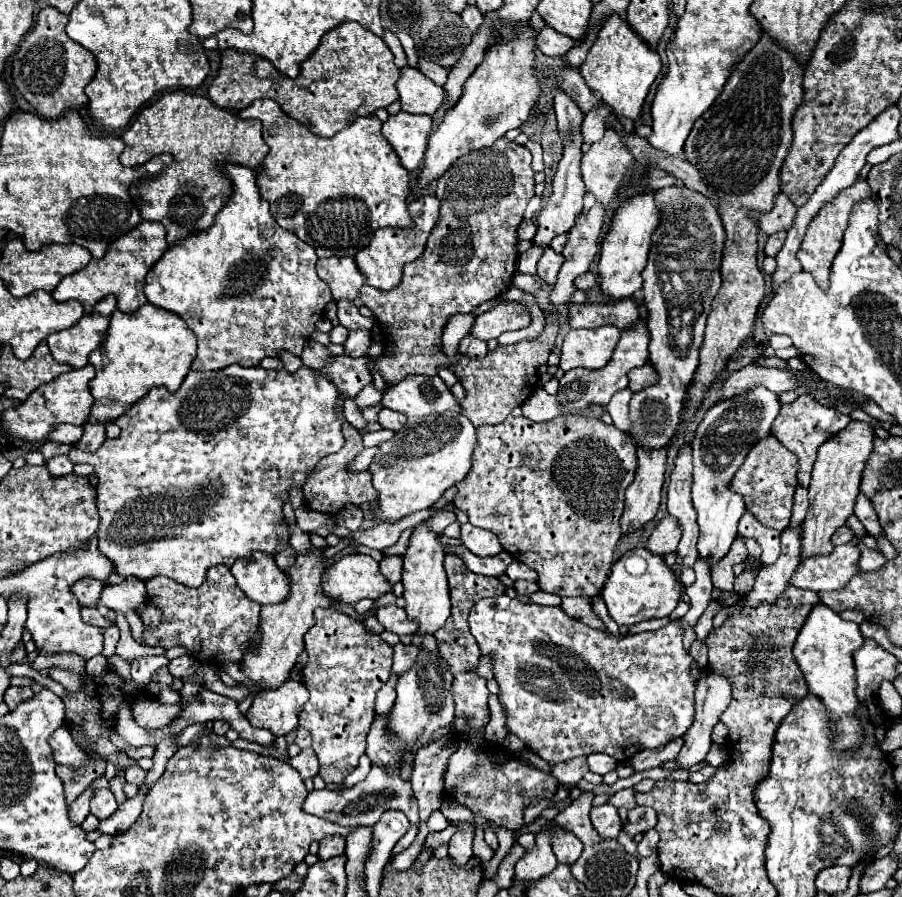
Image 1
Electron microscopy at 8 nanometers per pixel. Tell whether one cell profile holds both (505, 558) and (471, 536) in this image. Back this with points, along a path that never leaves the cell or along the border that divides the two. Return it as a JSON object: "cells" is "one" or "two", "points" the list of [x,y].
{"cells":"two","points":[[463,544],[465,548],[469,549],[469,552],[474,553],[478,557],[493,557],[503,550]]}

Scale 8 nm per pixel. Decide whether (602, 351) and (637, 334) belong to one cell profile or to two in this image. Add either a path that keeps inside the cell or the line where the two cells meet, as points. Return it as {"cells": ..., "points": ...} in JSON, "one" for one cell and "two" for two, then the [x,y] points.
{"cells":"two","points":[[565,372],[578,367],[601,369],[604,365],[607,365],[620,340],[621,330]]}

